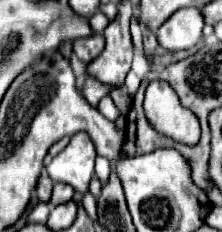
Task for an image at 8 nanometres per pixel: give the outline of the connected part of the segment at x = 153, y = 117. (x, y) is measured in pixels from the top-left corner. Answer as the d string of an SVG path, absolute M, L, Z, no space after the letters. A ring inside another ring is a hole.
M152 80L148 84L144 112L152 128L156 128L162 136L168 136L180 144L196 144L196 140L200 140L200 122L180 104L168 82Z

